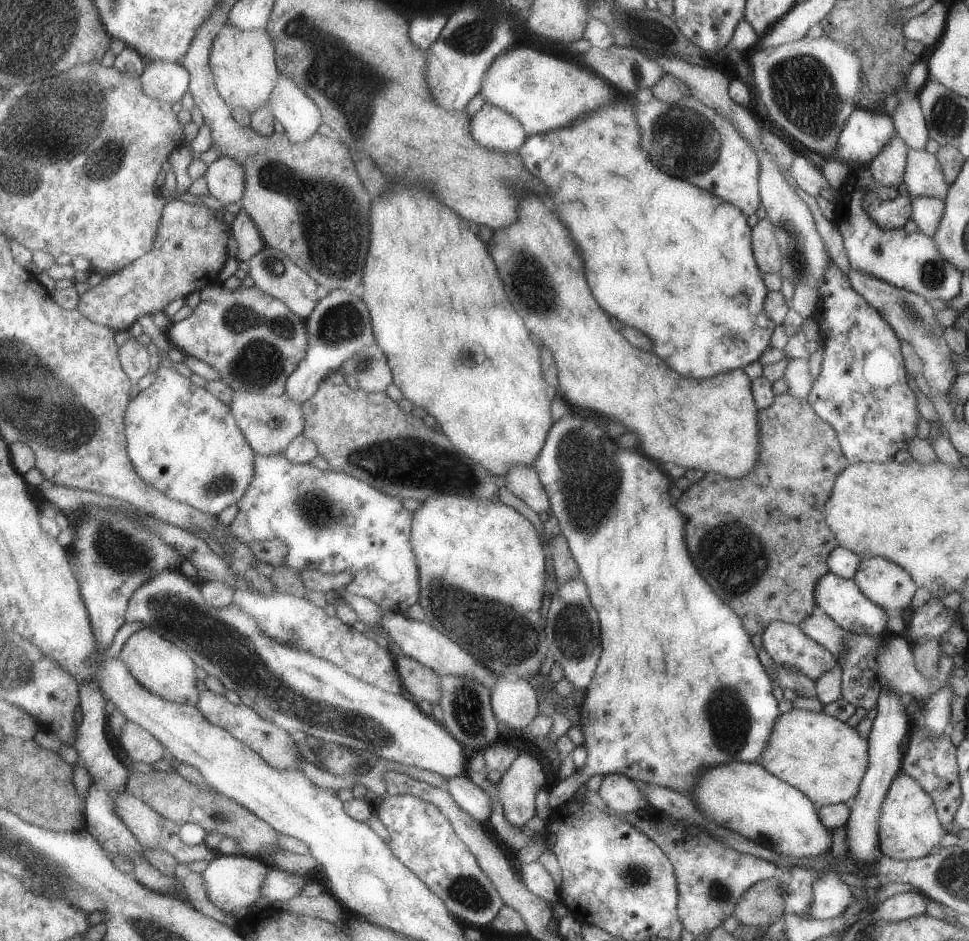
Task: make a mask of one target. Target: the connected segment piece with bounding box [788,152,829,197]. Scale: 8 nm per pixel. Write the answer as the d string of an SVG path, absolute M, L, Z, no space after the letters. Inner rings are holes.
M798 152L792 160L788 174L793 179L791 183L797 184L800 189L812 195L819 196L822 190L828 189L829 183L824 178L822 170L815 166L808 156Z

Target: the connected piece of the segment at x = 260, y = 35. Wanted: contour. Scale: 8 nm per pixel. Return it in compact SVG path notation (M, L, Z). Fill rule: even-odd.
M228 22L222 34L216 38L211 63L219 90L230 106L234 106L234 109L248 108L252 113L260 110L264 104L270 105L272 94L284 76L270 32L264 28L244 30L232 22Z

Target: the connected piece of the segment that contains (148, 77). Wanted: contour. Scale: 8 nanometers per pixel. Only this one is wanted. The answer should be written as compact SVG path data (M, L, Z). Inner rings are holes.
M156 60L150 62L143 77L145 90L165 102L182 102L191 92L192 74L183 63Z

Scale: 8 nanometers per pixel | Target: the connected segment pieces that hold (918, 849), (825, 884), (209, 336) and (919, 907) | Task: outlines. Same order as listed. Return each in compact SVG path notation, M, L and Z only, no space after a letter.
M902 772L898 774L880 808L878 840L882 855L900 861L926 857L936 851L944 834L930 794L926 794L926 790L912 776Z
M825 873L814 882L810 919L832 920L853 904L853 893L840 877L837 873Z
M220 283L201 291L201 303L193 314L182 322L176 322L169 331L171 342L188 355L200 358L220 370L222 381L232 390L262 392L268 396L287 394L289 379L306 360L310 347L308 320L298 315L290 306L257 285L251 288L230 290Z
M918 891L902 892L880 902L873 912L874 919L900 922L926 914L926 896Z

